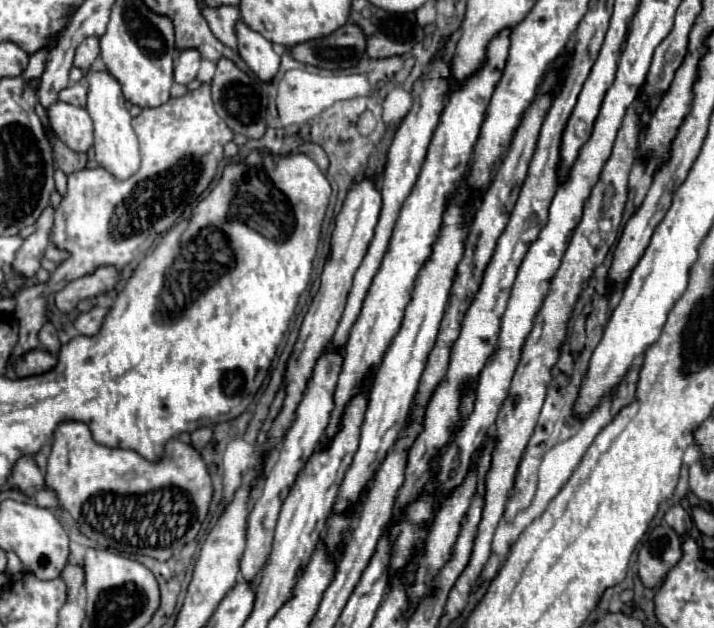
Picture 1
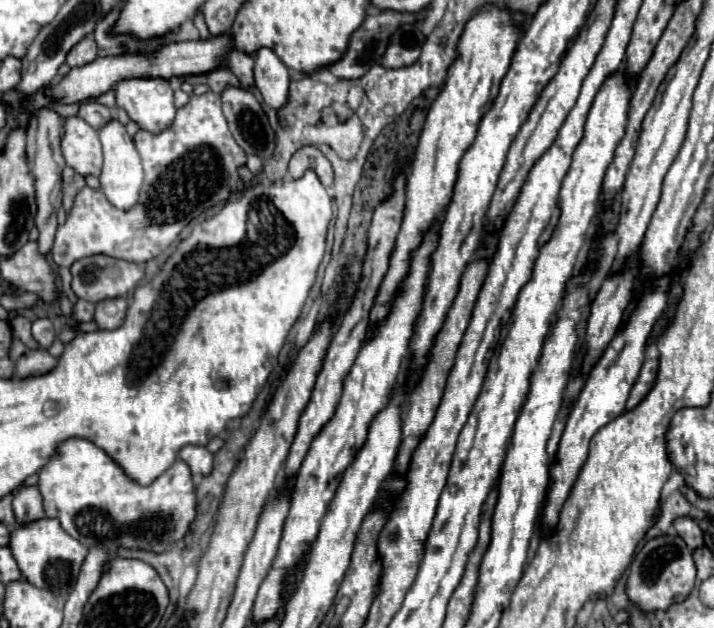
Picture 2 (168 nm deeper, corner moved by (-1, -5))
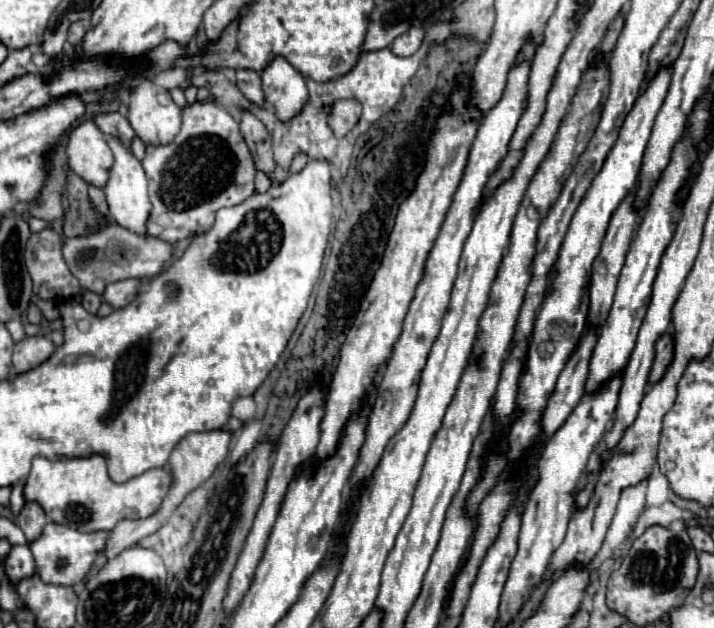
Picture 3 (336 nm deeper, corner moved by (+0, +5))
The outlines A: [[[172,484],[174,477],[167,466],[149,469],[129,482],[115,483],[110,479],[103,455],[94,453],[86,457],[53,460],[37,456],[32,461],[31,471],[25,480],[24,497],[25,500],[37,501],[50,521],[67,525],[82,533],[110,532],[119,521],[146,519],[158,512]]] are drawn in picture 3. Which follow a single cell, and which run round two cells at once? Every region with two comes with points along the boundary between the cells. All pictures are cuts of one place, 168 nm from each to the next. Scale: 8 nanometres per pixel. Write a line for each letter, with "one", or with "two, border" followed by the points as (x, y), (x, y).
A: one

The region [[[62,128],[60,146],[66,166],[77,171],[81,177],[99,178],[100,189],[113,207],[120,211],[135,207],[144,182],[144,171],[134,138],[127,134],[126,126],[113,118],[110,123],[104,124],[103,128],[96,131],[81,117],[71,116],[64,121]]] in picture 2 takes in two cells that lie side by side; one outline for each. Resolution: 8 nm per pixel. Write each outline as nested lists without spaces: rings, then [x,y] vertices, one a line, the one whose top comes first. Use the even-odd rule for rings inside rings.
[[[78,116],[66,119],[62,128],[60,146],[66,166],[84,178],[100,177],[104,159],[98,131]]]
[[[113,118],[98,131],[102,146],[103,166],[100,172],[100,189],[106,195],[107,201],[120,211],[128,211],[135,207],[140,198],[140,191],[144,182],[144,171],[141,158],[131,138],[118,119]]]

